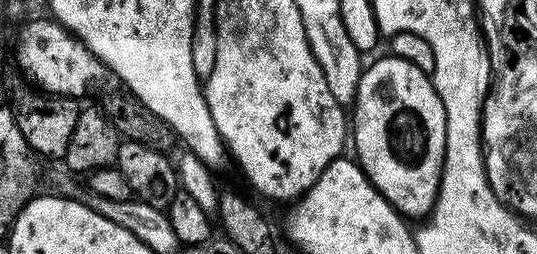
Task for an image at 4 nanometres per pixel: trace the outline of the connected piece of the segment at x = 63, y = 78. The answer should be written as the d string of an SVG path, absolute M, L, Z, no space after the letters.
M52 17L33 19L22 25L17 35L17 63L33 82L30 84L54 97L85 95L109 75L108 68L89 52L87 45L70 35L69 30Z

